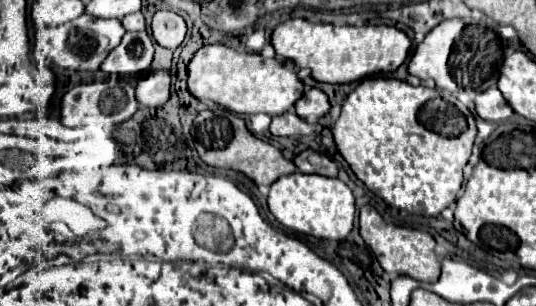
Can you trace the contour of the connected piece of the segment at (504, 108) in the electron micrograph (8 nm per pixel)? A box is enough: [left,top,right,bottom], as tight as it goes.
[474,88,514,122]

